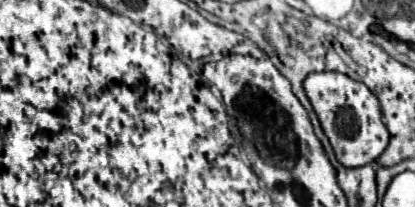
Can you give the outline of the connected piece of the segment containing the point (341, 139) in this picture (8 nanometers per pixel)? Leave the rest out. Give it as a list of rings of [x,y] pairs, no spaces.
[[[314,72],[306,76],[304,90],[342,166],[358,168],[374,162],[384,152],[384,148],[388,146],[390,134],[382,122],[380,102],[368,90],[368,86],[340,72]]]

